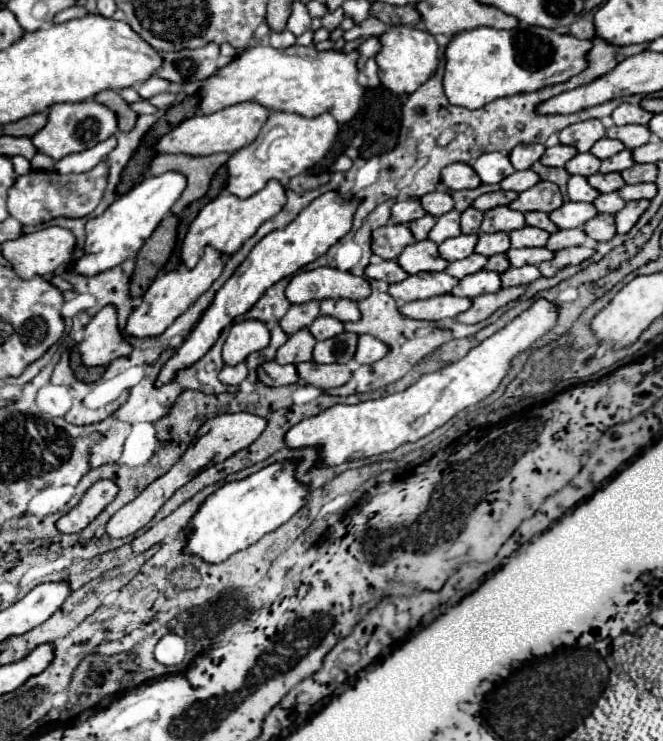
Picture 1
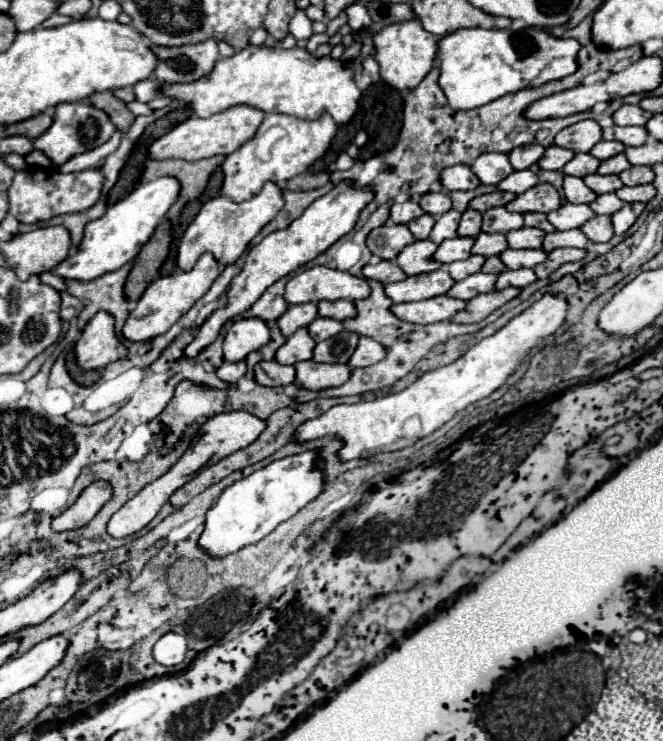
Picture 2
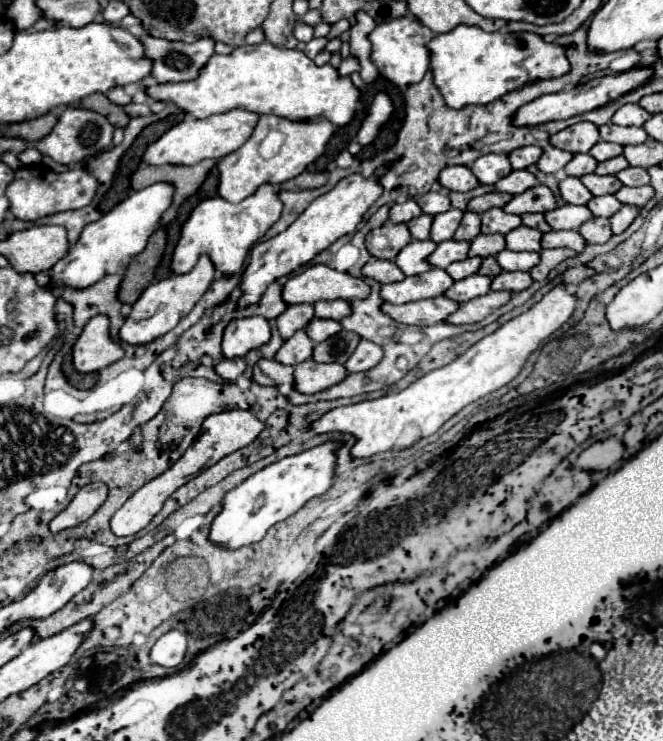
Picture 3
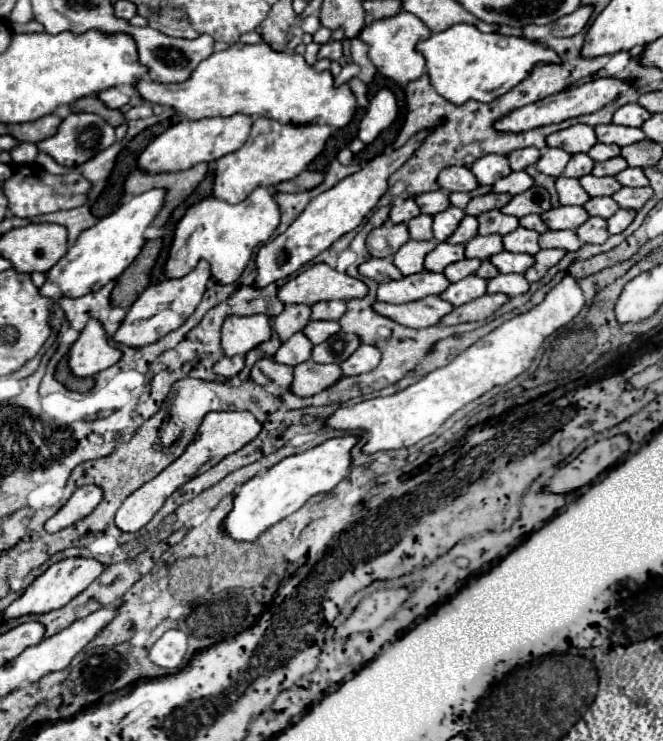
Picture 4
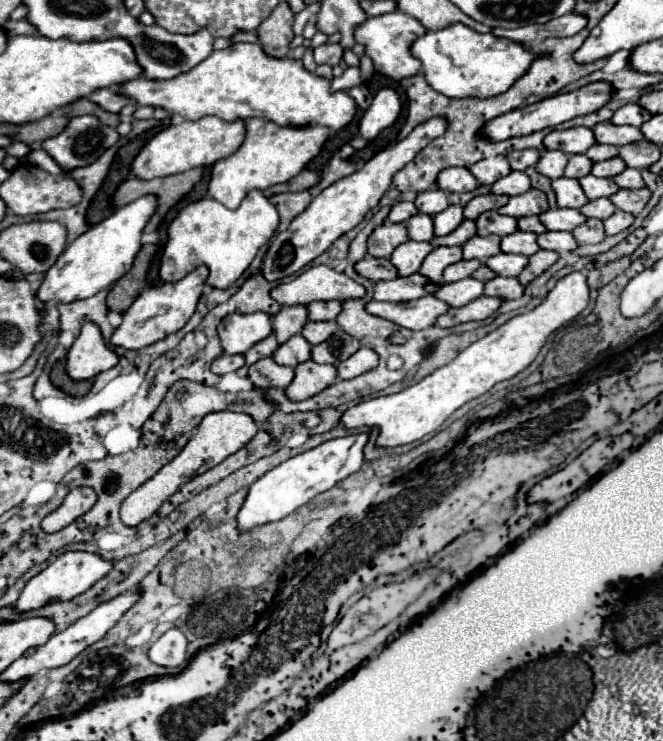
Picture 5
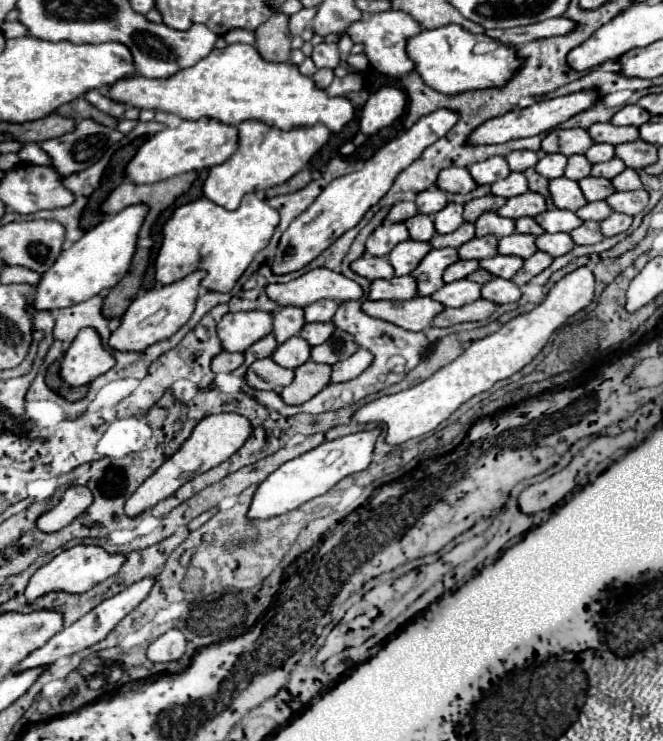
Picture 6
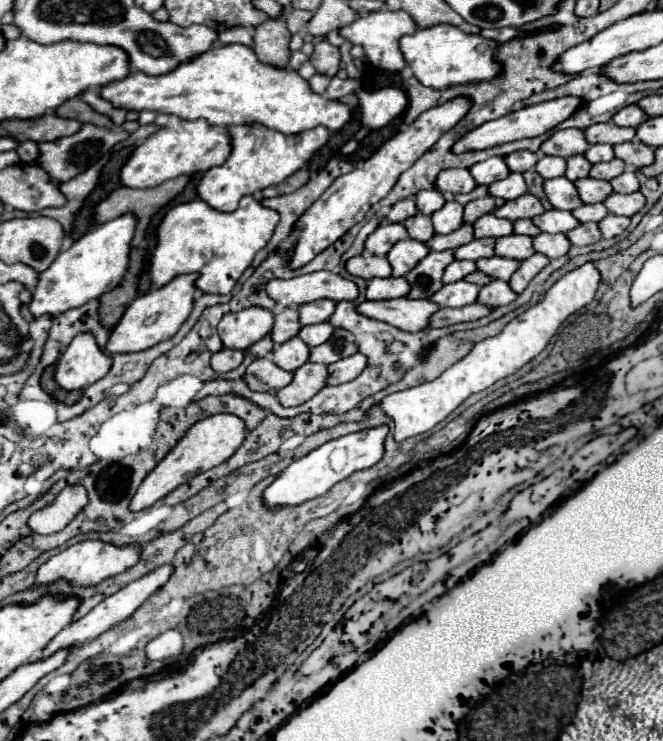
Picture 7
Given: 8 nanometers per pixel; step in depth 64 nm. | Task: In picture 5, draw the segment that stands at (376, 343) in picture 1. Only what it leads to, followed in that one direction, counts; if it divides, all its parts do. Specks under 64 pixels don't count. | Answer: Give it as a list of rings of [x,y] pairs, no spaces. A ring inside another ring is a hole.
[[[362,346],[362,348],[360,348],[358,352],[354,352],[348,360],[344,360],[344,362],[340,362],[340,364],[336,366],[338,378],[342,378],[342,380],[356,378],[356,376],[360,376],[360,374],[364,374],[364,372],[376,368],[376,364],[378,364],[378,354],[376,354],[374,350]]]

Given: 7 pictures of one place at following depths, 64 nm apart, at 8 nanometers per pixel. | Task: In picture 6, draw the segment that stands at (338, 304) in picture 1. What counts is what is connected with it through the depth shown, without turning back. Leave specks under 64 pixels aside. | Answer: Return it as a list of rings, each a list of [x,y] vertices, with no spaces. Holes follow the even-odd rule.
[[[318,300],[316,304],[308,304],[304,308],[304,320],[306,322],[330,322],[336,310],[338,310],[338,302]]]

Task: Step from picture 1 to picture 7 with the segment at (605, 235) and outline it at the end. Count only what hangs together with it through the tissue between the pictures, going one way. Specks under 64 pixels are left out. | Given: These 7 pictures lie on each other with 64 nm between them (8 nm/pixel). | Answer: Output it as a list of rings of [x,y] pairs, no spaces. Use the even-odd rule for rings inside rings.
[[[592,222],[580,224],[578,228],[566,232],[566,236],[568,236],[570,244],[574,244],[574,246],[588,246],[588,244],[594,244],[602,238],[602,234],[598,230],[598,224],[592,224]]]

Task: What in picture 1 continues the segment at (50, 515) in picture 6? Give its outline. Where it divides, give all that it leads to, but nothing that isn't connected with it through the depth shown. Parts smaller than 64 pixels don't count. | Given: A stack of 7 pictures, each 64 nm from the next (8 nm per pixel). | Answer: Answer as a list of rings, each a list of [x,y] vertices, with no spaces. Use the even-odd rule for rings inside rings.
[[[98,480],[86,490],[82,500],[56,522],[56,528],[64,534],[80,532],[116,498],[116,494],[118,486],[112,480]]]

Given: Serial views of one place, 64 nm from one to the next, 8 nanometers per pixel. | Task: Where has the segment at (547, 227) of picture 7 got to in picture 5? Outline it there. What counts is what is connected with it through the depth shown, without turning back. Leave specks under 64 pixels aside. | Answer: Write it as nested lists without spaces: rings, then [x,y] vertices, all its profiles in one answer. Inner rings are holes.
[[[556,208],[556,210],[546,210],[546,212],[542,212],[540,216],[540,222],[546,226],[546,230],[568,230],[568,232],[572,232],[576,226],[580,226],[580,224],[584,224],[584,216],[578,212],[578,210],[574,210],[574,208]]]

